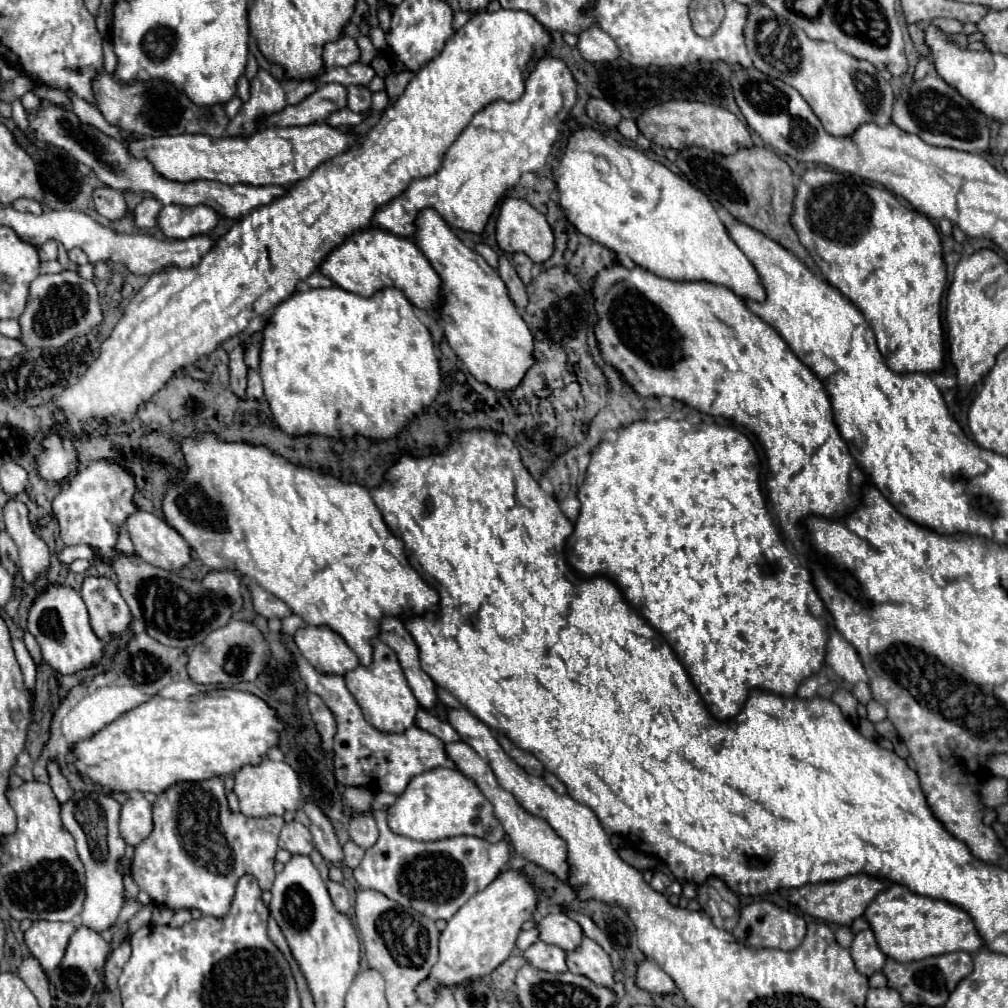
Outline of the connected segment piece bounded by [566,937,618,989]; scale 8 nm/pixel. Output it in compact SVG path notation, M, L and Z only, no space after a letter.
M584 937L580 951L568 953L566 959L570 973L584 975L600 987L608 987L608 989L614 987L614 977L618 969L612 965L612 959L596 941Z

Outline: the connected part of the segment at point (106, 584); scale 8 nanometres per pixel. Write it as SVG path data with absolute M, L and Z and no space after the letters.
M86 577L80 595L88 607L90 625L102 641L110 641L130 625L132 613L108 577Z

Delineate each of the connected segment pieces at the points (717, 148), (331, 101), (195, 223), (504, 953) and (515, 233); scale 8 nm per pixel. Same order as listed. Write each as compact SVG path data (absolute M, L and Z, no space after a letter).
M668 101L668 103L656 105L640 115L638 129L652 143L664 149L674 149L674 151L682 151L684 147L704 147L712 153L732 155L740 147L754 147L748 127L734 113L730 113L728 109L722 109L710 103L698 103L698 101Z
M324 83L314 93L310 93L302 103L288 105L280 113L268 117L262 127L290 127L290 125L310 125L328 119L334 111L346 107L348 89L340 83Z
M164 205L158 215L158 227L168 239L188 239L194 235L210 233L218 223L214 209L206 205L182 207L182 205Z
M504 871L484 891L470 897L458 909L458 913L448 919L446 929L440 933L438 961L432 967L428 979L424 979L420 987L416 987L420 1003L434 1003L436 991L440 987L452 987L476 979L490 979L490 973L510 957L522 923L532 919L532 911L536 909L536 893L536 887L526 875L518 871Z
M508 197L502 201L500 217L496 223L496 241L504 253L510 253L510 255L512 253L526 253L536 265L542 265L554 253L554 235L552 235L552 229L548 225L546 217L522 199Z

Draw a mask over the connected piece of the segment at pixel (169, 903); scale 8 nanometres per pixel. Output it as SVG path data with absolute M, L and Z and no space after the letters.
M214 777L214 779L206 779L206 781L198 781L198 783L176 783L172 785L170 789L166 789L164 793L158 795L158 799L154 801L152 805L152 813L154 813L154 829L150 833L148 839L144 839L140 845L134 847L134 857L132 857L132 879L138 883L138 887L142 891L146 891L150 895L150 899L156 903L156 905L164 905L168 909L198 909L202 915L212 915L212 917L224 917L230 909L230 903L232 903L232 897L234 897L234 887L236 887L236 881L244 875L244 873L250 873L258 879L260 883L260 889L270 889L272 883L274 883L274 857L276 857L276 851L278 851L278 835L284 827L284 819L282 817L274 817L270 815L268 819L248 819L246 815L242 813L234 813L230 811L228 807L228 801L226 801L226 791L224 791L224 781L222 777Z

